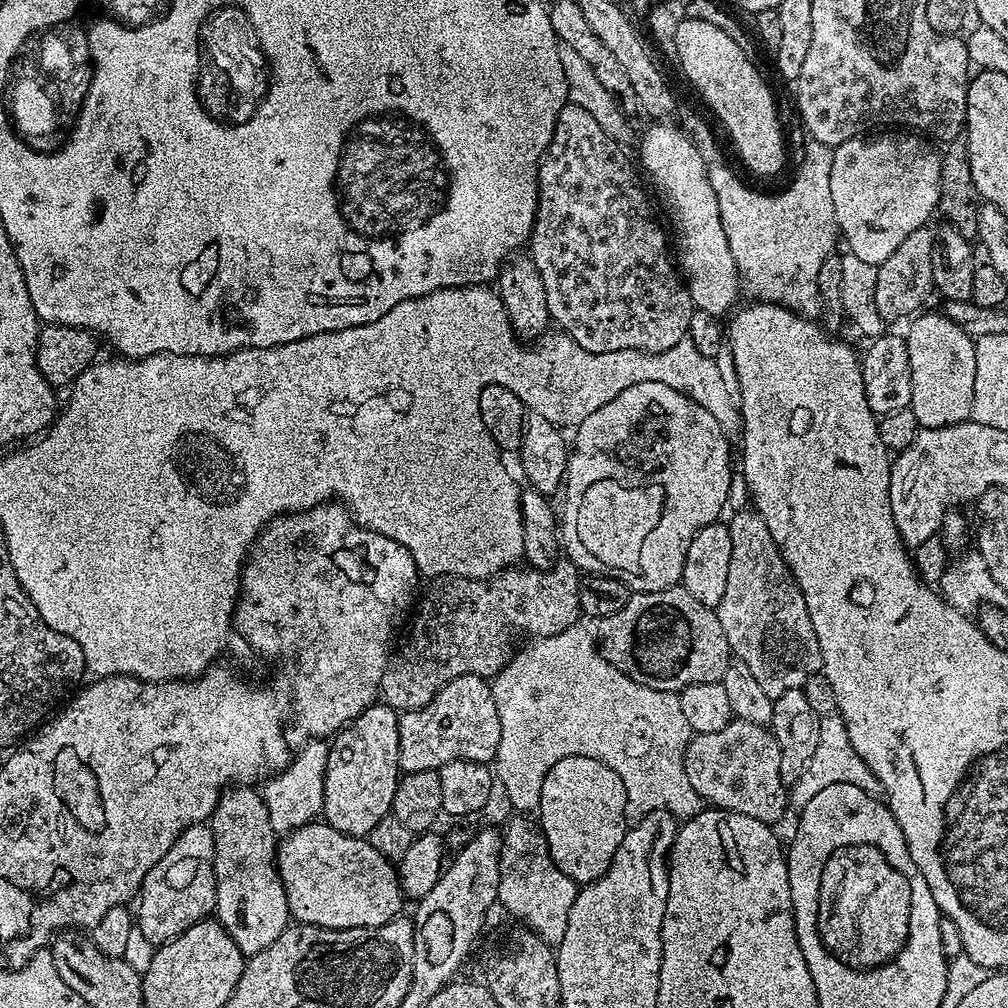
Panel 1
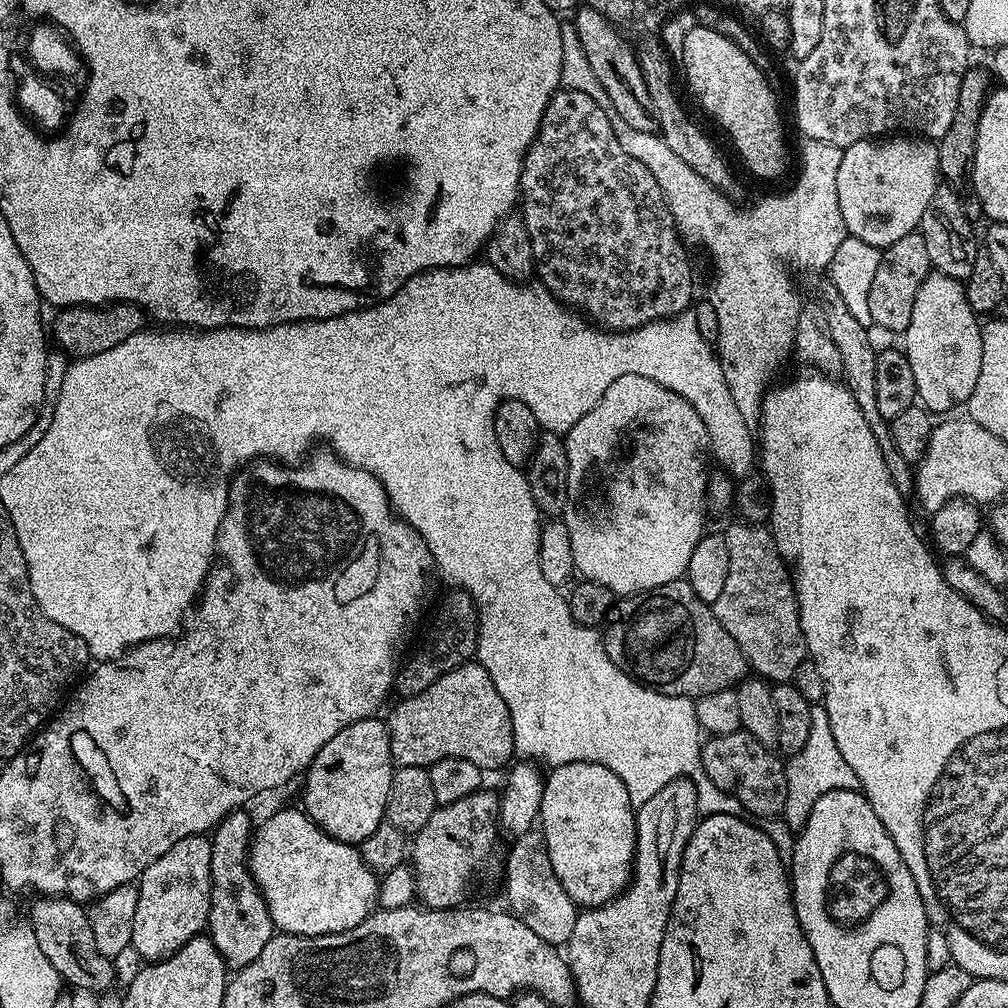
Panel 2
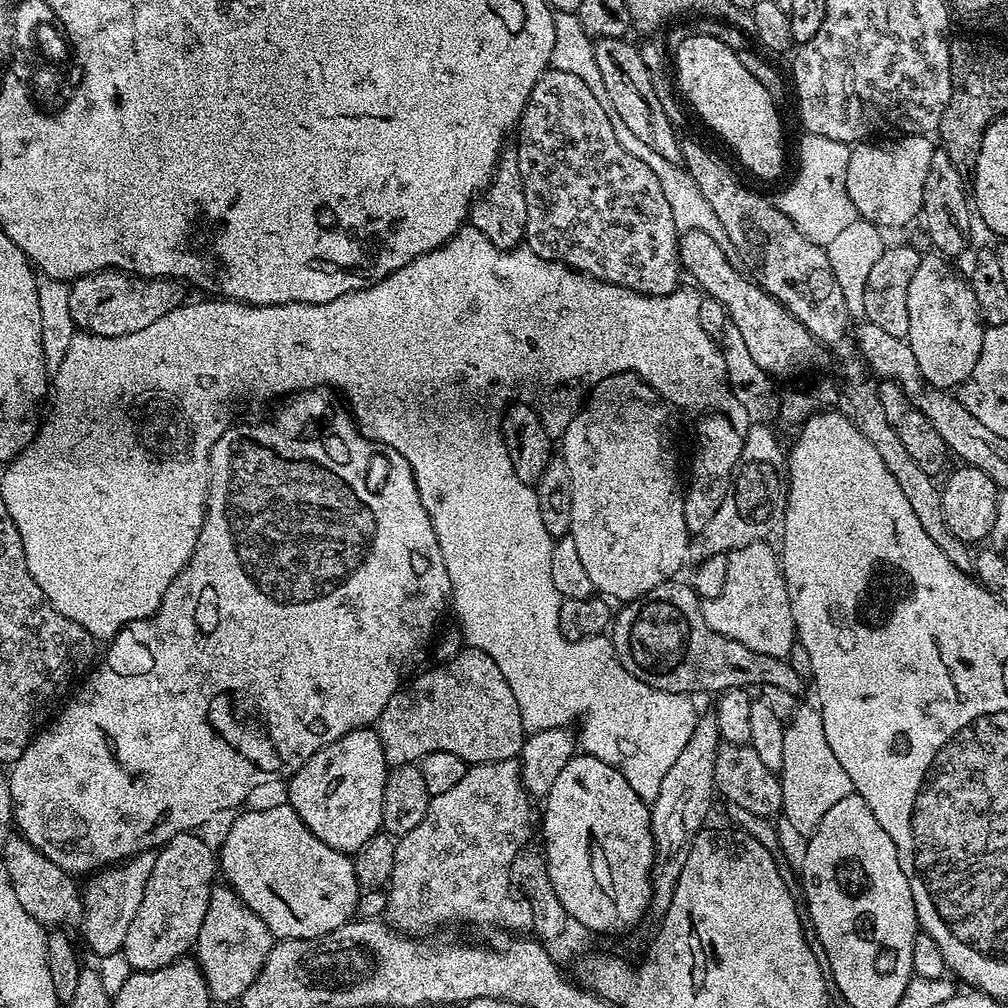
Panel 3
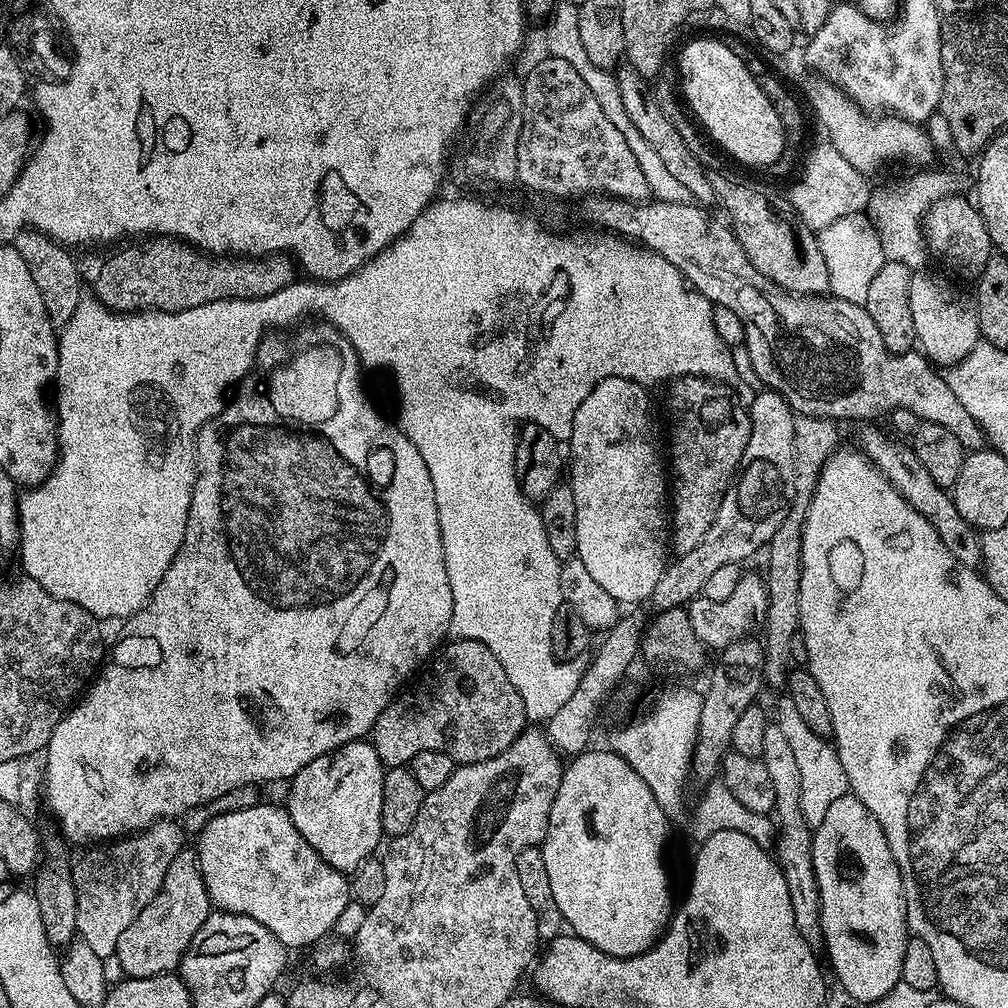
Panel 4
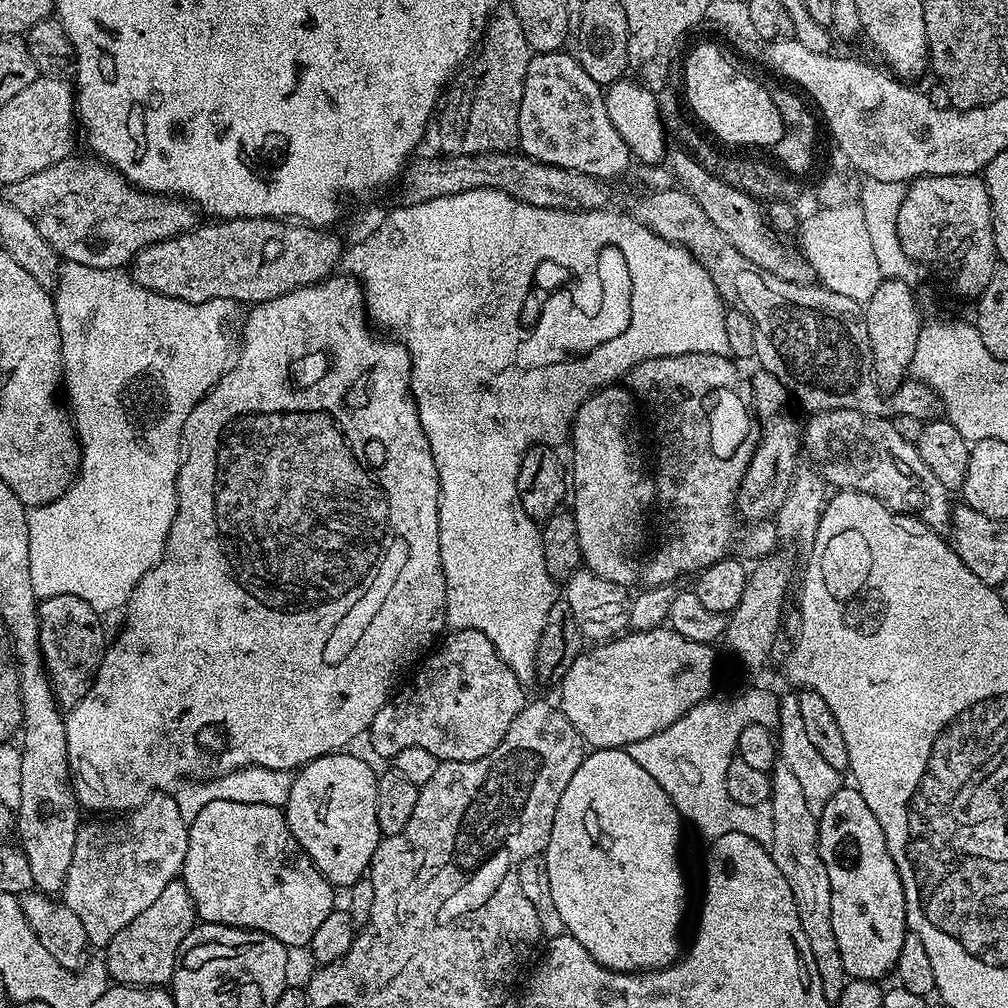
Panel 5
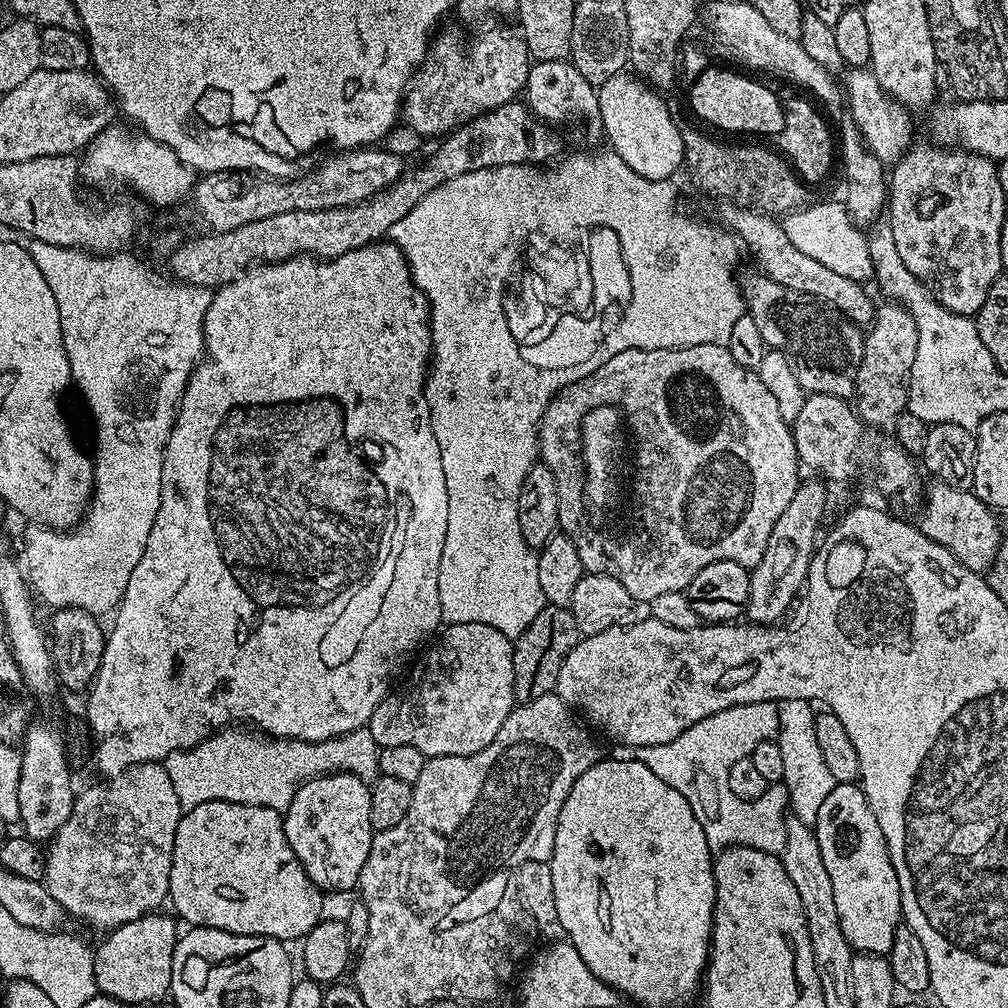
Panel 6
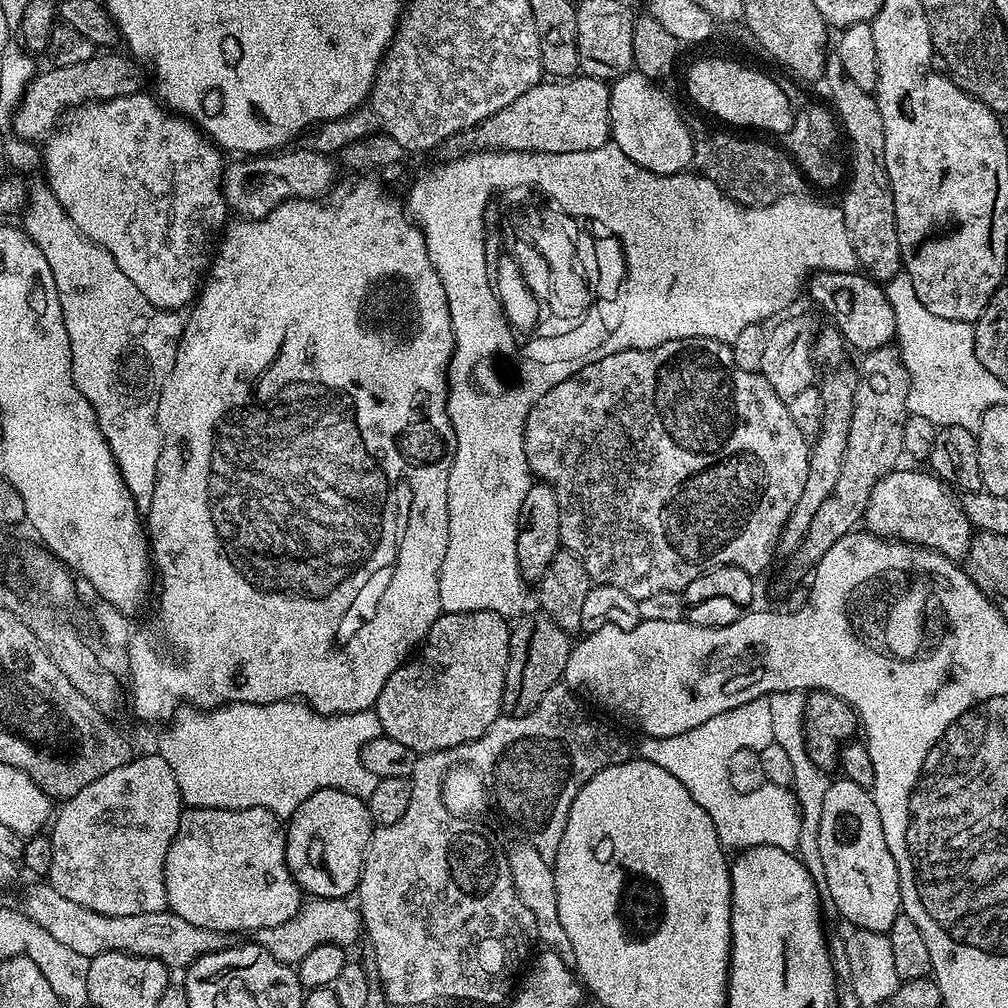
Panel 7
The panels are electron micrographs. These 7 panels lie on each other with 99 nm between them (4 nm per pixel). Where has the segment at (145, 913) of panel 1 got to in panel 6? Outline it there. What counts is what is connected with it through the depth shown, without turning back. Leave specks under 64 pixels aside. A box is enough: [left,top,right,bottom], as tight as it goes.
[93,911,178,1006]

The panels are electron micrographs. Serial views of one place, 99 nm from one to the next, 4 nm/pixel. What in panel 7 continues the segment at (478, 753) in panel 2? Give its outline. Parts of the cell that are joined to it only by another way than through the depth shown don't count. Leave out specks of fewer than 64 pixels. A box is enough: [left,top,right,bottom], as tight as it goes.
[374,612,511,754]

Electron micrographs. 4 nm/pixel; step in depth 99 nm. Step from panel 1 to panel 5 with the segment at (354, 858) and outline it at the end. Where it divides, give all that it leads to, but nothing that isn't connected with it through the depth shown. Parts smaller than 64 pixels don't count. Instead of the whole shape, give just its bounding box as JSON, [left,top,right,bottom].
[182,800,334,950]

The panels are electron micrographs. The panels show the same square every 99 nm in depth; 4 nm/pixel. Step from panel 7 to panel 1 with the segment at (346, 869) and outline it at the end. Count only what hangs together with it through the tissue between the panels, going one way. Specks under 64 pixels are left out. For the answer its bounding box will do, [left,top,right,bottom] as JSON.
[324,702,401,837]

